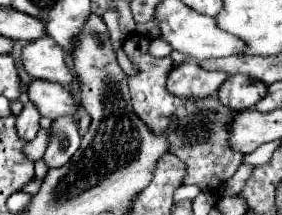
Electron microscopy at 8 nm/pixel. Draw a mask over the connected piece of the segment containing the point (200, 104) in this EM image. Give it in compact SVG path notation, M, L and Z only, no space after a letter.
M130 35L124 41L124 53L138 69L136 75L128 77L132 107L136 115L154 131L164 133L170 141L170 151L188 165L184 183L196 183L204 191L216 191L226 179L230 179L242 163L242 155L228 147L228 125L234 111L220 105L218 97L212 95L202 101L178 99L166 91L166 81L173 69L172 59L156 59L148 53L150 39L142 35Z

